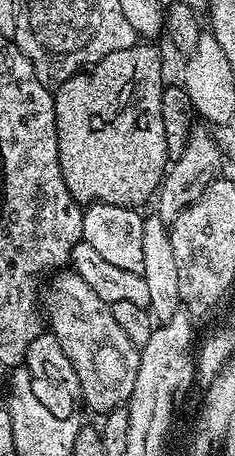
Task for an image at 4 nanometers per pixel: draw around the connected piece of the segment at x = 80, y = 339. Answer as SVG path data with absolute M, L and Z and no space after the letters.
M74 270L58 271L48 284L49 297L43 300L47 328L59 338L63 354L67 354L71 366L75 366L84 407L104 414L128 405L129 396L135 390L135 374L139 374L141 354L131 338L123 334L119 322L115 322L111 305L100 299Z

